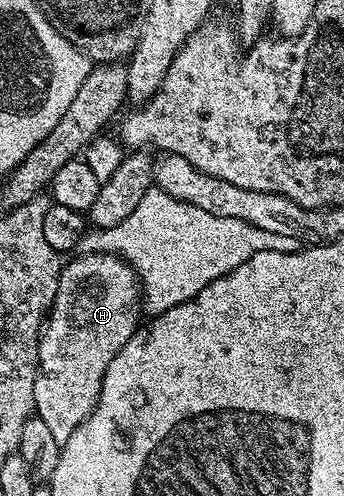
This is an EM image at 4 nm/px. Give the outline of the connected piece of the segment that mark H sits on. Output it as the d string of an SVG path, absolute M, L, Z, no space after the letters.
M92 250L88 256L76 255L76 260L68 259L63 265L63 273L61 274L61 282L59 283L59 293L55 299L55 307L51 309L45 331L41 337L42 343L45 345L45 380L47 376L47 400L51 403L51 412L67 427L67 430L74 430L79 425L86 422L99 405L100 396L104 387L104 380L107 372L110 370L110 364L114 362L114 358L126 346L126 343L133 339L136 335L135 327L139 324L139 299L145 295L144 289L141 287L141 277L138 271L123 257L115 255L114 252L101 252Z

